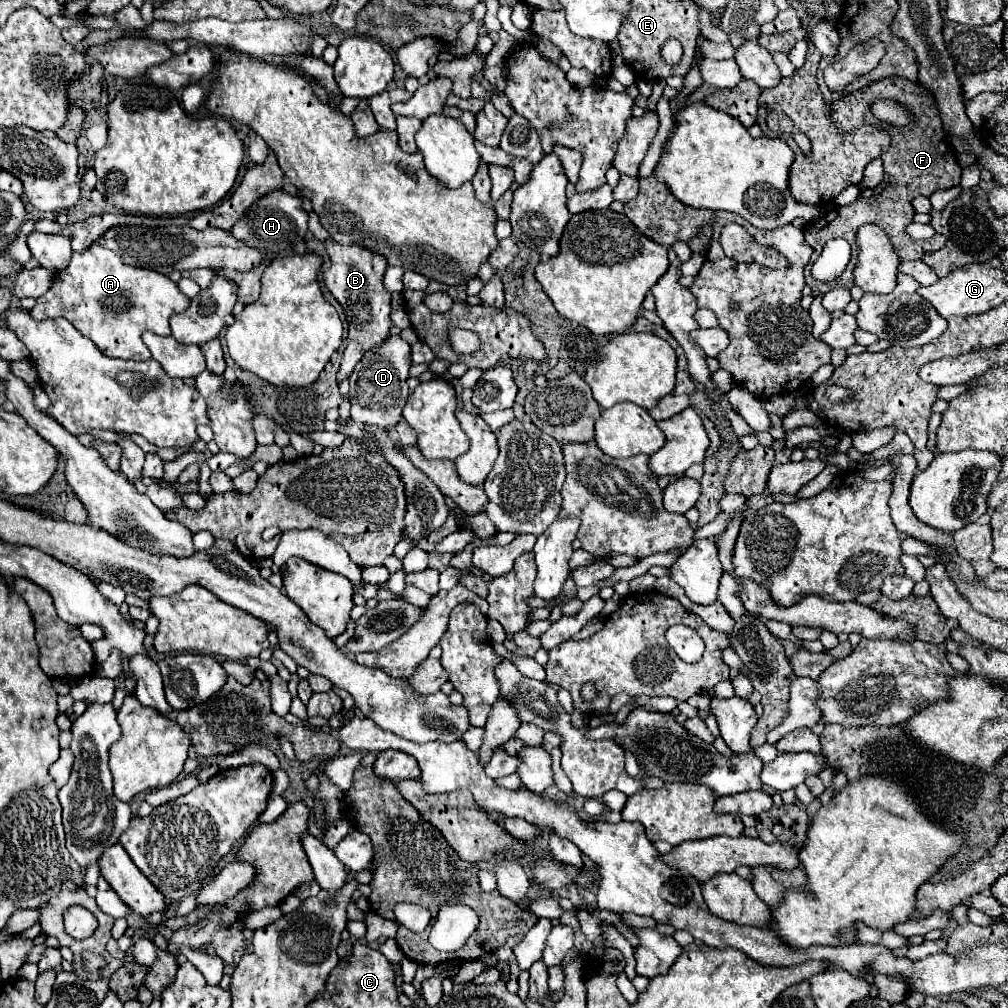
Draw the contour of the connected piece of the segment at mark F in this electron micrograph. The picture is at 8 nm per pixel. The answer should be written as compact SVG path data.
M883 78L883 80L871 82L869 86L845 96L843 100L831 102L831 106L829 106L831 122L837 126L837 130L841 134L853 132L853 130L861 128L863 124L881 128L883 124L879 124L875 120L875 116L871 116L871 112L869 112L871 100L877 100L877 98L895 98L895 100L907 104L911 108L911 112L915 114L915 124L911 124L911 128L891 128L891 132L887 132L891 136L891 146L881 154L881 160L885 166L885 178L879 186L863 190L857 202L853 202L849 206L837 206L833 210L829 210L827 214L823 214L819 220L809 222L805 226L805 240L813 248L813 256L811 256L809 264L805 266L805 280L809 286L817 282L811 276L811 266L817 260L817 256L821 254L825 242L831 238L845 238L851 244L851 260L849 260L845 272L841 274L839 282L847 288L853 286L851 272L857 266L857 258L859 258L859 248L856 244L857 230L863 224L875 224L875 226L883 228L891 240L891 246L895 248L895 252L899 254L901 260L917 260L917 258L921 258L923 252L934 252L945 244L945 236L939 233L928 240L917 242L917 240L911 240L909 234L905 232L905 228L913 222L915 210L911 206L911 200L915 196L931 196L935 190L951 188L951 186L959 184L959 180L961 180L961 166L957 164L957 156L955 156L955 152L951 152L947 134L941 128L937 104L935 104L933 96L921 88L919 82L905 80L905 78Z

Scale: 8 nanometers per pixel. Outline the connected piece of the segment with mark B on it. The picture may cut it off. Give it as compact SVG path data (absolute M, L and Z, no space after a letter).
M331 238L325 240L323 244L325 244L325 250L331 258L331 266L323 274L323 282L325 282L327 290L343 306L343 310L347 314L347 324L349 324L349 336L347 336L349 342L347 342L347 348L343 352L343 360L341 360L339 372L337 372L337 380L343 380L353 372L353 368L361 360L363 352L367 352L375 344L381 344L389 336L389 330L391 330L391 320L389 320L391 292L383 284L387 260L383 254L373 252L369 248L363 248L359 244L345 246L345 244L339 244Z

